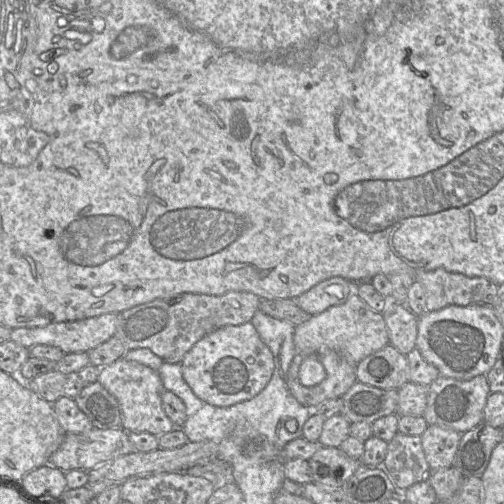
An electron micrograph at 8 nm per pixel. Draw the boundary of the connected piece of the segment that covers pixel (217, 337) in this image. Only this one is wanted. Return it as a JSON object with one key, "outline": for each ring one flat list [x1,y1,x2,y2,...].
{"outline":[[251,322,228,325,204,336,184,355,182,376,202,401,226,407,249,400,260,393,274,372,274,357]]}

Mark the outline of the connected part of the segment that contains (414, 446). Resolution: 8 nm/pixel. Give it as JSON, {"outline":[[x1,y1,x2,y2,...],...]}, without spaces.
{"outline":[[398,432,388,442,382,467,398,491,403,492,415,483,427,481,430,467,422,448,421,436]]}

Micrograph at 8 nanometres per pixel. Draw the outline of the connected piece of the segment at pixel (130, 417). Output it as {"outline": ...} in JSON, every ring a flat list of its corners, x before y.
{"outline":[[121,358,100,369,97,380,119,403,122,428,127,432,149,432,155,436,172,431,175,425,166,415,161,395,165,390,159,374,138,362]]}

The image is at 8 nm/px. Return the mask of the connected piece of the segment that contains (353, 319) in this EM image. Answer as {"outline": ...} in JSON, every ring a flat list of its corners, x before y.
{"outline":[[355,292,347,300,332,306,324,312,312,315,307,321,296,325,293,341,296,354,304,358,299,369,299,380,302,385,310,387,322,382,326,372,316,355,319,348,327,346,343,355,348,362,358,364,367,356,389,344,389,333,382,313,372,310]]}

